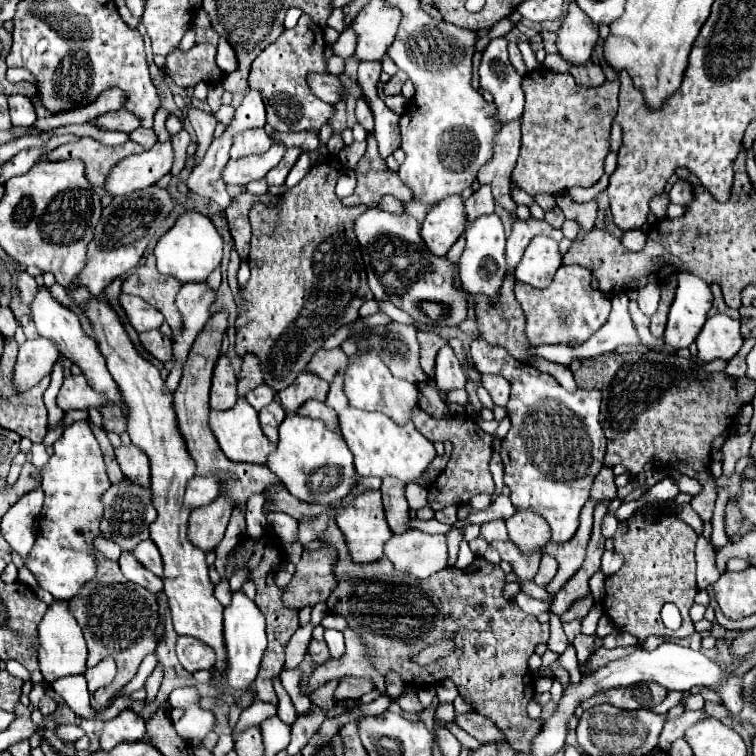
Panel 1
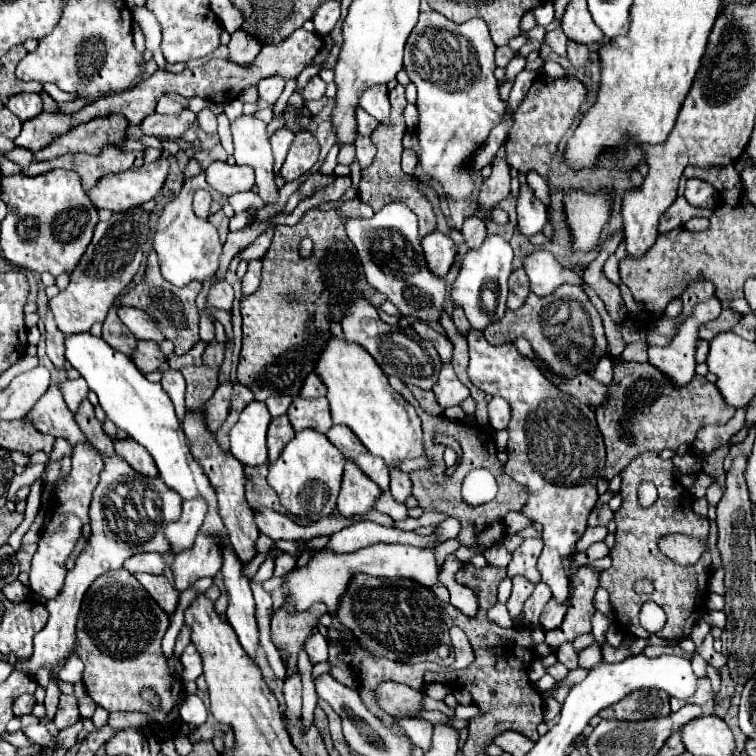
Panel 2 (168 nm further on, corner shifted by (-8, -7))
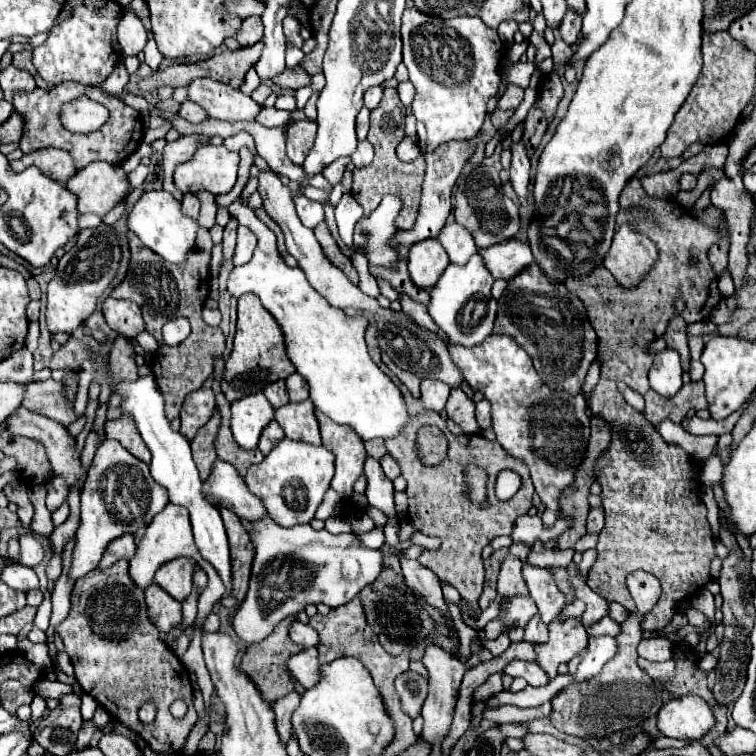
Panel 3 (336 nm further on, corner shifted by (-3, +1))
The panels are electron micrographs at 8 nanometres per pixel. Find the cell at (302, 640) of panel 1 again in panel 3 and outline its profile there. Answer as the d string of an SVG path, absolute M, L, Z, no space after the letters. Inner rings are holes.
M294 691L294 693L286 695L286 697L282 697L280 701L276 701L276 705L274 705L274 715L276 715L276 731L278 731L280 739L282 739L282 745L286 745L286 743L288 743L288 739L292 737L290 715L292 715L292 711L296 709L298 699L300 699L300 695Z

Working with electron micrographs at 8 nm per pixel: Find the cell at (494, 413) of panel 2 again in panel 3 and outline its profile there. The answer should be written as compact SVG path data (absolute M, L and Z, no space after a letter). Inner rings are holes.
M484 399L480 403L476 403L476 421L480 425L480 429L488 429L492 425L492 417L490 417L490 403L486 403Z

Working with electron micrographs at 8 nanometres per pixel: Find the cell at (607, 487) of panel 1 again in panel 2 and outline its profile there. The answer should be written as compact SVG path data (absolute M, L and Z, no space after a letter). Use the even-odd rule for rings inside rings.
M597 505L591 515L589 515L589 527L595 525L609 525L609 521L613 519L613 511L609 509L609 505Z

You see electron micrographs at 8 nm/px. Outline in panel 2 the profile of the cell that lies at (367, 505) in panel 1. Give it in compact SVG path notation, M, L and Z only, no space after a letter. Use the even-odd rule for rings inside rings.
M351 461L345 465L343 485L337 499L337 509L345 519L357 521L359 517L375 511L375 503L381 497L381 489Z

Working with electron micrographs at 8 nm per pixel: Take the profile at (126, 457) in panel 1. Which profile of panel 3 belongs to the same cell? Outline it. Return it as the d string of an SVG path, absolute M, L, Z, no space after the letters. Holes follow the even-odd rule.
M118 417L114 421L106 421L104 429L108 439L116 439L124 449L128 449L134 457L142 459L144 463L150 461L150 451L142 441L134 421L130 421L130 417Z

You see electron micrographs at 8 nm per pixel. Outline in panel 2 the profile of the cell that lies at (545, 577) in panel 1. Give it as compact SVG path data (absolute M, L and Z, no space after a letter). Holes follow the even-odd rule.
M539 581L539 585L533 591L533 595L525 601L525 607L523 607L525 625L529 625L529 627L537 627L539 625L539 613L547 605L549 599L551 599L551 589L547 589L547 585L543 585L543 581Z

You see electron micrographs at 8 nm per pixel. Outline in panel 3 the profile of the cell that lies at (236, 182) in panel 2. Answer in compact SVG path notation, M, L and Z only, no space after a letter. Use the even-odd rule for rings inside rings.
M206 145L194 153L194 157L174 171L174 185L182 193L210 191L214 195L228 193L236 183L238 153L224 149L224 145Z

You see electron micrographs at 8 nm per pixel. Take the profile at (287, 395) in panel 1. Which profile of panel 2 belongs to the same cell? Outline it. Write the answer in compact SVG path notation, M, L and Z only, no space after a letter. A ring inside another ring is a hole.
M297 395L293 403L289 405L289 421L295 431L303 429L317 429L319 433L325 433L331 423L331 413L325 397L301 397Z

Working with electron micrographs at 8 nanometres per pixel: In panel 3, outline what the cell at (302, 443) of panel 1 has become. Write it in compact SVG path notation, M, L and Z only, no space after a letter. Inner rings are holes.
M282 439L264 461L248 467L244 477L250 493L254 493L264 505L266 511L280 527L294 527L300 523L310 523L318 505L322 503L324 493L330 487L334 475L334 455L326 447L310 445L304 441Z

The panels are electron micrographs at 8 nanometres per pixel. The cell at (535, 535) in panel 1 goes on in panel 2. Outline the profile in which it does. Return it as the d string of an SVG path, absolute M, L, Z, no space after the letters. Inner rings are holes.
M533 537L533 539L523 539L523 543L513 551L513 559L507 567L507 575L515 577L515 575L523 575L529 581L539 583L539 569L537 569L537 559L539 553L543 551L543 539L541 537Z

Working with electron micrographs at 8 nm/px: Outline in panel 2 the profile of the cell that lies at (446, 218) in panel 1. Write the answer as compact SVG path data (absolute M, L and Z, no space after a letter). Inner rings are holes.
M433 231L427 237L423 237L421 241L425 257L427 257L427 265L431 267L431 271L439 277L445 277L447 271L453 265L455 259L455 243L453 239L443 233L443 231Z

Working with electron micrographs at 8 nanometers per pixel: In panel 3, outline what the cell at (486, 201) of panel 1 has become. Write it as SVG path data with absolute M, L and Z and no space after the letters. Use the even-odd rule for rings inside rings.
M448 223L442 233L438 235L440 245L446 249L450 263L454 265L466 265L466 261L476 253L476 243L470 233L458 223Z

